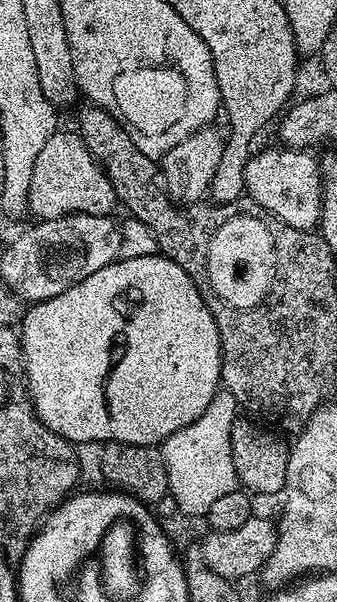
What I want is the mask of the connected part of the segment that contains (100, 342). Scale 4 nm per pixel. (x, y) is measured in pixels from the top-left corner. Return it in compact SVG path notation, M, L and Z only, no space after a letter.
M163 255L117 259L111 265L102 267L102 271L94 271L94 275L86 275L82 283L74 283L74 287L62 291L62 295L54 295L54 299L35 302L25 312L18 332L23 349L22 373L26 378L29 398L36 408L36 416L46 427L50 427L50 431L62 435L73 443L121 441L135 445L159 446L170 435L174 435L174 431L182 431L190 423L194 423L194 419L198 419L198 415L202 415L202 411L210 407L214 395L222 389L220 372L224 356L218 323L214 321L210 307L206 307L198 287L194 287L194 279L190 279L190 275L186 275L186 271L178 267L178 263Z

